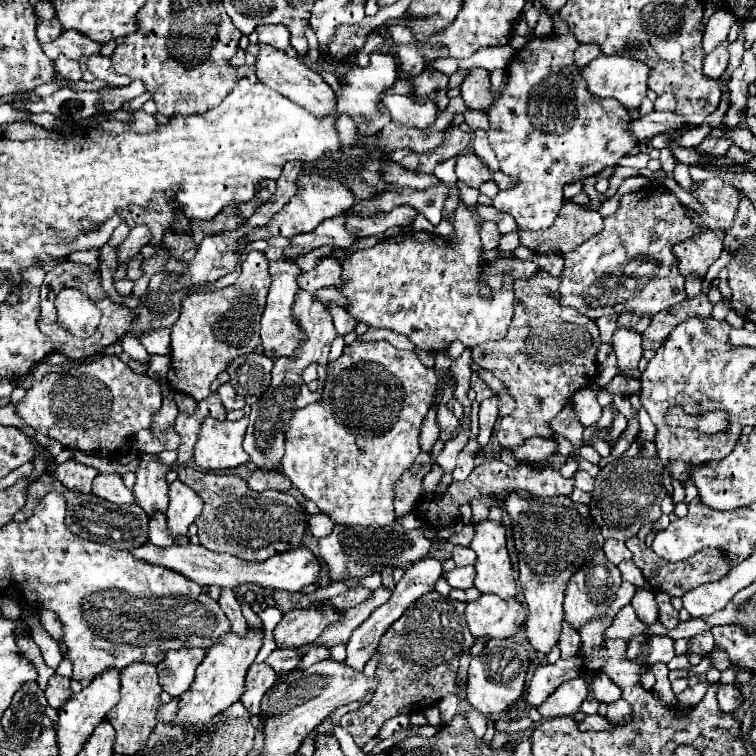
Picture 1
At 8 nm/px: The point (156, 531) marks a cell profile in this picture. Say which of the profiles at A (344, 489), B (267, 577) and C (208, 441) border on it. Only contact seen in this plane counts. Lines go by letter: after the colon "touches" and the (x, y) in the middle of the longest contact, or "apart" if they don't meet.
A: apart
B: touches (160, 546)
C: apart

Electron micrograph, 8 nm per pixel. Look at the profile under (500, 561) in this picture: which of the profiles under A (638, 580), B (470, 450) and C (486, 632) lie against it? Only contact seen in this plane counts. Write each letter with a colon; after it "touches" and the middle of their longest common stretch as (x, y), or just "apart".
A: apart
B: apart
C: touches (498, 596)

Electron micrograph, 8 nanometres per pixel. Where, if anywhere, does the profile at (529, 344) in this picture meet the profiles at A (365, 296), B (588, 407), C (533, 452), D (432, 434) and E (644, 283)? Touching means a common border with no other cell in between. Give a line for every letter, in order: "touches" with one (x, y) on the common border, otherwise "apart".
A: touches (508, 324)
B: touches (581, 389)
C: touches (532, 438)
D: apart
E: touches (571, 305)

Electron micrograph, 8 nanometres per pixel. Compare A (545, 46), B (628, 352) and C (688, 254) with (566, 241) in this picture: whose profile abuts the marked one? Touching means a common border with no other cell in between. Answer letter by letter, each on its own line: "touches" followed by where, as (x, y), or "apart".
A: touches (549, 225)
B: apart
C: apart

